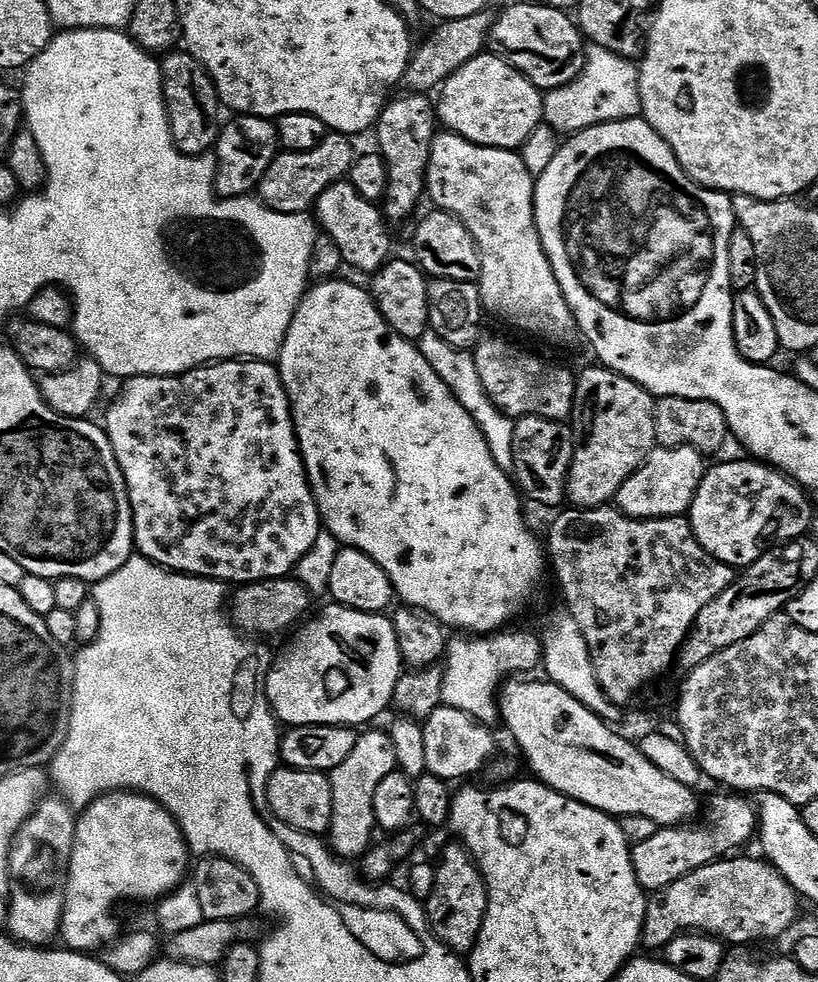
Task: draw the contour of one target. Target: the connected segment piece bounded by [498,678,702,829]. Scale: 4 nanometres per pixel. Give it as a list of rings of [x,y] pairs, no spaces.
[[[512,678],[499,689],[500,720],[508,727],[514,743],[520,747],[522,755],[528,759],[532,767],[531,775],[571,800],[582,802],[599,812],[605,812],[613,818],[637,816],[654,822],[657,829],[679,828],[695,821],[701,815],[702,806],[696,802],[696,792],[682,782],[674,782],[650,758],[640,753],[639,747],[632,744],[624,736],[616,733],[615,727],[605,724],[598,714],[591,712],[578,698],[574,698],[562,686],[549,682],[547,679]]]

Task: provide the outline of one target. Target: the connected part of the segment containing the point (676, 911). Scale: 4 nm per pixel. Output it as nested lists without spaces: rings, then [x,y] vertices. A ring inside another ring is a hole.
[[[736,854],[731,858],[716,860],[712,864],[702,866],[682,878],[678,882],[670,882],[662,890],[648,896],[648,905],[644,915],[644,925],[640,939],[643,947],[663,950],[682,932],[702,932],[705,936],[715,936],[728,946],[748,946],[751,940],[776,940],[796,920],[800,912],[801,897],[786,882],[780,871],[769,864],[767,859],[751,860],[745,854]]]

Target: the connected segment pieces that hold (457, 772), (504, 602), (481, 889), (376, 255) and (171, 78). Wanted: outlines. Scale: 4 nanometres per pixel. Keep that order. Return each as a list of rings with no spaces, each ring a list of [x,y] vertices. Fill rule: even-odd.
[[[441,706],[423,721],[423,726],[426,734],[426,769],[443,780],[455,782],[475,772],[483,773],[489,761],[497,755],[496,740],[488,733],[491,732],[489,725],[480,724],[462,710]]]
[[[333,278],[331,280],[321,280],[313,283],[311,287],[305,291],[304,296],[300,300],[300,304],[296,308],[294,318],[290,322],[290,330],[284,339],[284,345],[280,347],[278,357],[278,367],[280,369],[280,381],[284,384],[284,389],[288,395],[288,405],[292,407],[292,424],[296,427],[296,440],[300,444],[300,456],[304,460],[304,469],[308,471],[308,483],[312,486],[312,497],[316,499],[316,505],[320,511],[320,519],[323,527],[330,533],[335,540],[339,540],[341,545],[346,548],[357,548],[362,554],[366,554],[370,558],[374,558],[374,562],[378,562],[378,566],[382,566],[382,570],[386,570],[386,574],[392,583],[393,593],[398,597],[401,605],[416,608],[419,612],[430,614],[436,620],[439,620],[448,630],[459,630],[464,634],[491,634],[501,631],[505,626],[511,625],[516,615],[523,610],[528,604],[528,599],[536,592],[536,587],[544,580],[544,568],[546,572],[546,548],[534,533],[528,529],[528,524],[524,521],[524,508],[521,493],[518,491],[513,479],[505,469],[500,468],[494,462],[494,456],[490,454],[490,446],[486,446],[486,438],[482,438],[482,430],[478,430],[478,426],[474,422],[474,418],[470,418],[470,414],[466,414],[466,410],[462,410],[462,406],[458,402],[458,398],[454,398],[454,394],[446,386],[446,382],[442,382],[442,378],[438,378],[438,374],[434,374],[434,366],[430,366],[430,362],[426,362],[426,358],[421,354],[419,347],[411,340],[404,340],[396,332],[390,330],[390,326],[382,318],[380,311],[376,309],[376,304],[372,300],[371,295],[367,291],[364,292],[356,284],[347,284],[341,278]]]
[[[445,843],[438,861],[440,864],[435,865],[434,888],[426,901],[428,927],[432,935],[444,943],[450,951],[467,954],[476,945],[476,939],[482,930],[482,922],[488,909],[488,891],[484,879],[480,876],[480,869],[463,844]]]
[[[347,179],[339,180],[320,195],[314,216],[323,235],[330,237],[338,250],[342,250],[342,258],[349,269],[352,267],[374,274],[393,255],[392,236],[388,233],[390,224],[385,219],[385,213],[373,201],[362,198],[362,194],[358,194],[358,190],[354,190]]]
[[[173,50],[160,60],[160,77],[173,146],[184,156],[211,153],[216,147],[216,137],[222,127],[222,101],[216,95],[216,85],[201,68],[200,61],[195,60],[187,50]]]

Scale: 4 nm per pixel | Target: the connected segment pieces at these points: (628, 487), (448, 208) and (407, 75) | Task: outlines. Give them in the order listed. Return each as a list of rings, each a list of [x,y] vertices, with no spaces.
[[[693,448],[652,449],[640,467],[618,490],[615,507],[635,520],[661,520],[684,516],[694,502],[694,494],[706,471],[705,457]]]
[[[441,131],[433,138],[432,155],[429,158],[427,171],[426,196],[428,200],[430,198],[436,203],[433,205],[439,211],[448,212],[450,215],[456,216],[464,223],[466,230],[470,230],[470,234],[476,243],[476,249],[480,251],[480,279],[478,287],[480,289],[480,302],[483,311],[487,315],[489,312],[490,315],[497,316],[502,323],[509,324],[510,327],[517,328],[520,332],[529,332],[530,335],[537,336],[540,340],[549,340],[552,344],[572,344],[575,340],[578,340],[576,319],[566,302],[566,298],[562,294],[562,290],[558,286],[558,278],[554,278],[554,270],[550,266],[548,255],[544,253],[540,235],[536,233],[536,180],[523,164],[523,158],[519,151],[506,148],[487,148],[481,144],[470,142],[453,132]]]
[[[485,10],[478,14],[470,14],[470,18],[437,23],[437,28],[432,32],[432,40],[426,41],[421,48],[419,45],[413,51],[412,60],[404,71],[403,87],[408,87],[405,89],[409,93],[435,93],[444,81],[449,80],[459,68],[466,66],[466,62],[481,55],[492,35],[494,16],[490,13],[491,11]]]

